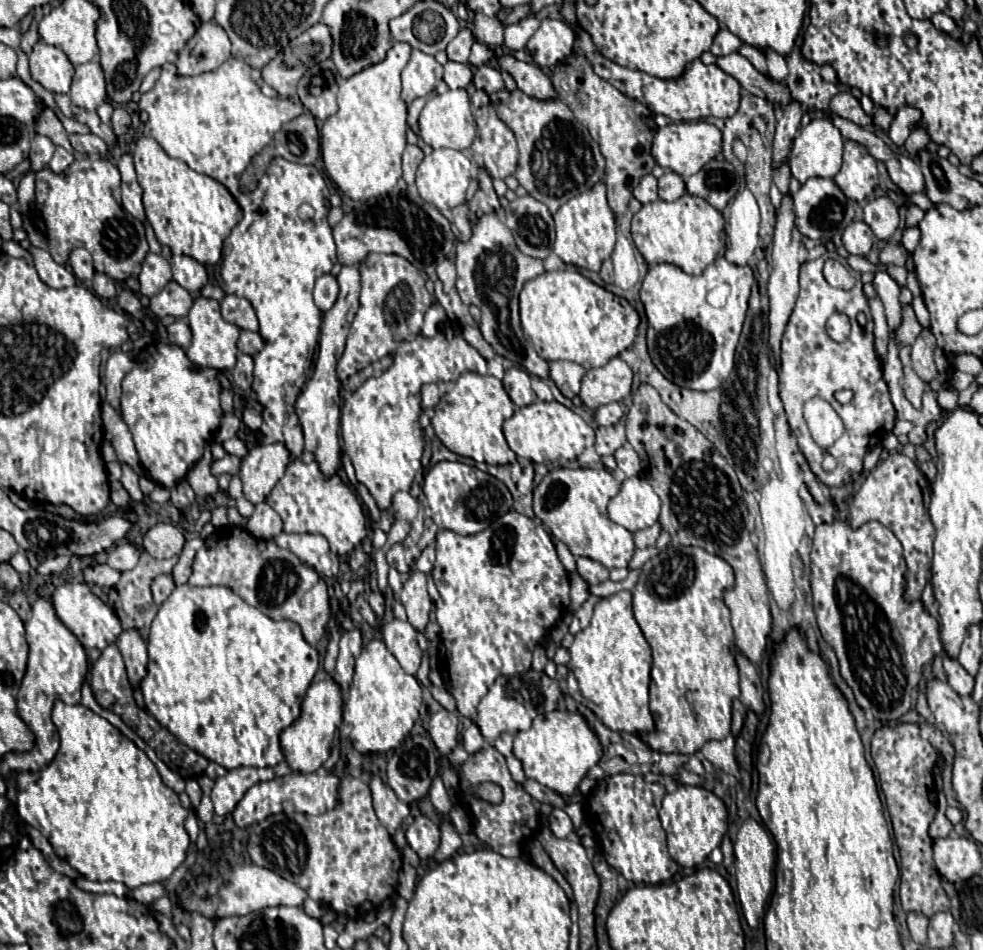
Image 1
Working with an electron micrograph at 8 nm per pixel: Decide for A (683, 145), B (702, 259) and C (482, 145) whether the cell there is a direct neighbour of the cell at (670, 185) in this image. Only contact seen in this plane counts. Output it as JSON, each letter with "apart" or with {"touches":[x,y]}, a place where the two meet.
{"A":{"touches":[676,173]},"B":{"touches":[672,201]},"C":"apart"}

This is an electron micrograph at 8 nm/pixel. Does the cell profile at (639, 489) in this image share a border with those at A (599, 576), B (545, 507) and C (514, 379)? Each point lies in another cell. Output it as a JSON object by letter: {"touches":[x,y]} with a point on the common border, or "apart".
{"A":"apart","B":{"touches":[608,513]},"C":"apart"}

